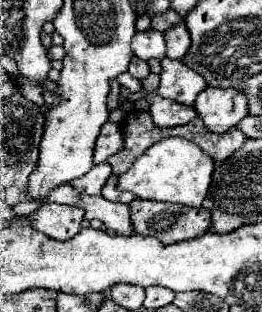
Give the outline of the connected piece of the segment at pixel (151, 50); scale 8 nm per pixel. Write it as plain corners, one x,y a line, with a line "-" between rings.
150,29
144,33
136,33
132,39
132,51
136,57
148,61
148,59
164,59
166,47
164,47
164,35

